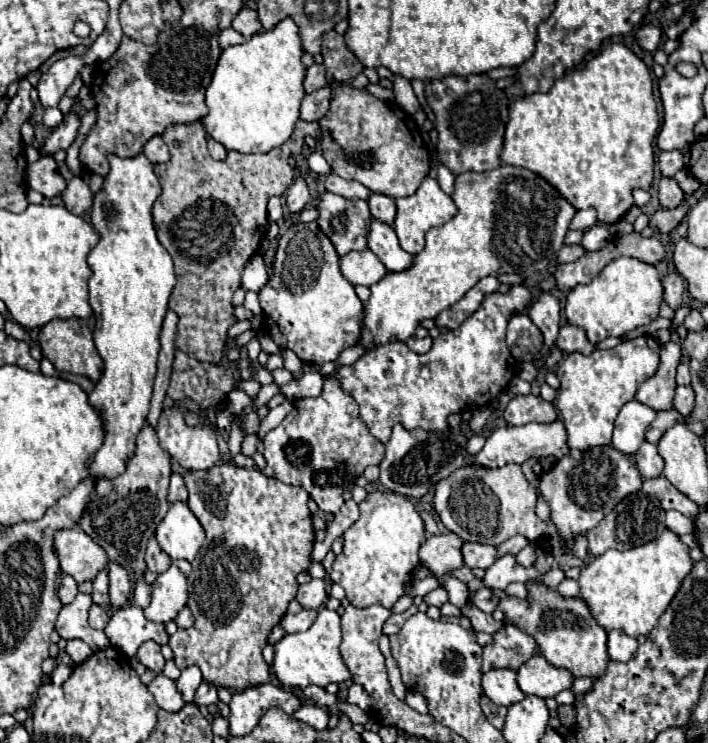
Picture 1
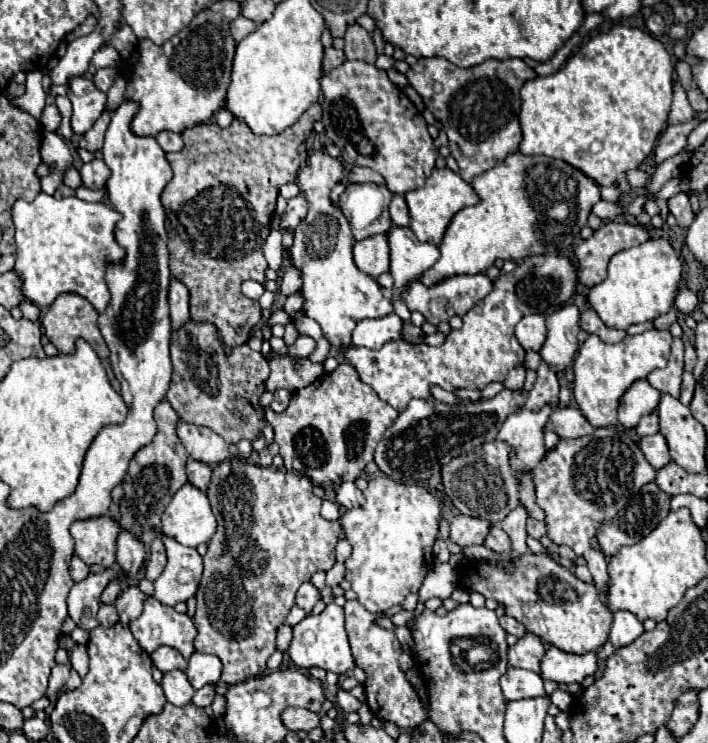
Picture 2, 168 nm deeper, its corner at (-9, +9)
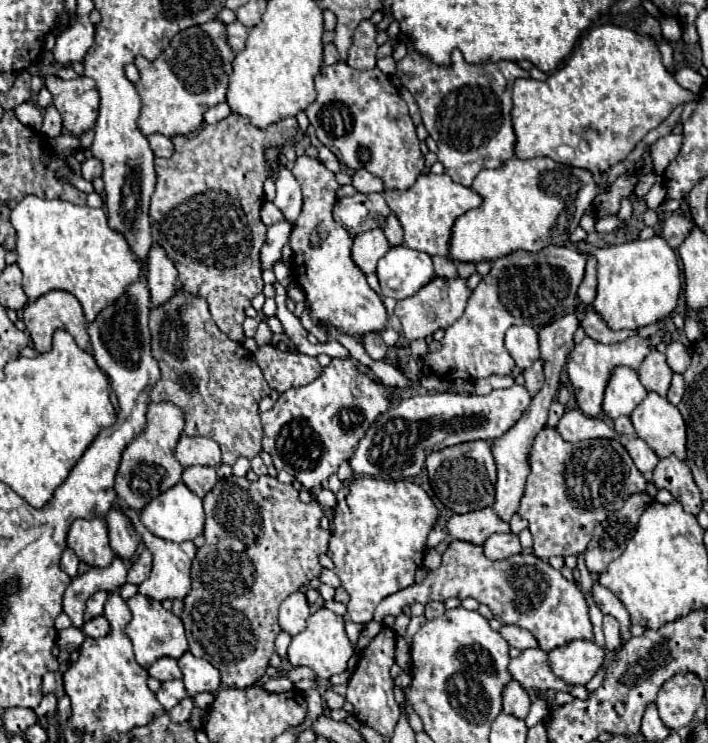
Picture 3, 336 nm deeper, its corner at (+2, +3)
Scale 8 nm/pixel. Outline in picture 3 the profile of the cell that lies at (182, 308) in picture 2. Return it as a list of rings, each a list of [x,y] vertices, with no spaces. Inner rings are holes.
[[[152,243],[146,257],[146,283],[154,305],[162,305],[176,293],[176,275],[168,253],[158,243]]]

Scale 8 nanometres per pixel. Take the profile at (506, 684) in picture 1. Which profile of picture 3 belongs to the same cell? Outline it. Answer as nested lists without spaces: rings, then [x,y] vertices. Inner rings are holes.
[[[510,681],[504,687],[504,713],[526,719],[530,713],[530,697],[518,681]]]

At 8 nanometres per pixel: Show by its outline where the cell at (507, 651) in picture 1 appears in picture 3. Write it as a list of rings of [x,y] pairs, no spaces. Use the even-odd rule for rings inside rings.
[[[540,647],[526,649],[520,653],[520,657],[510,661],[510,673],[512,677],[522,683],[524,687],[534,689],[554,689],[554,691],[570,691],[572,685],[566,681],[560,681],[556,673],[552,673],[552,667],[548,665],[548,653]]]

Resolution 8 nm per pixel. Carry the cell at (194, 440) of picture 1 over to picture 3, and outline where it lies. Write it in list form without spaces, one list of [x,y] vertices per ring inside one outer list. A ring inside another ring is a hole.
[[[182,435],[176,447],[176,459],[182,467],[192,465],[220,465],[220,447],[214,439],[208,437],[188,437]]]

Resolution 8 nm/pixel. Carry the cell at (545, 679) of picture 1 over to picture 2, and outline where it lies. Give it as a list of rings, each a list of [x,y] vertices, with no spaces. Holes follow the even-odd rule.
[[[549,647],[541,659],[541,677],[551,679],[555,683],[581,683],[587,675],[597,671],[597,657],[595,653],[573,655],[565,653],[557,647]]]

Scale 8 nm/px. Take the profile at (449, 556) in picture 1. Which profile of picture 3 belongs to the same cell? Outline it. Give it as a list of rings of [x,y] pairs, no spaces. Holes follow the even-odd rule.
[[[478,509],[472,513],[462,513],[462,515],[452,515],[448,521],[448,533],[454,539],[460,541],[470,541],[476,545],[482,545],[490,535],[494,533],[508,533],[508,523],[500,521],[496,517],[494,509]]]

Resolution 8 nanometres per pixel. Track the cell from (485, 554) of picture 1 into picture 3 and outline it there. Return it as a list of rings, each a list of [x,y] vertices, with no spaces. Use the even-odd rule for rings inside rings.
[[[496,533],[484,543],[484,553],[490,559],[506,559],[520,551],[522,551],[522,545],[518,541],[518,535],[514,533]]]

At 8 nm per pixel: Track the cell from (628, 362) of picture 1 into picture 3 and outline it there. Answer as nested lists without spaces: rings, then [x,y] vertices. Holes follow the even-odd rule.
[[[638,335],[634,337],[628,337],[626,341],[620,341],[620,343],[610,343],[610,345],[604,345],[604,343],[598,343],[594,341],[592,337],[584,337],[570,353],[568,357],[568,363],[566,363],[566,371],[568,371],[568,377],[572,381],[572,387],[574,387],[574,395],[576,395],[576,401],[578,401],[578,407],[590,415],[590,417],[598,417],[600,411],[602,411],[602,397],[604,397],[604,389],[606,389],[606,383],[608,383],[608,377],[610,377],[610,371],[612,367],[616,365],[628,365],[632,369],[638,369],[644,361],[644,357],[652,351],[654,347],[650,345],[650,339],[642,339]]]

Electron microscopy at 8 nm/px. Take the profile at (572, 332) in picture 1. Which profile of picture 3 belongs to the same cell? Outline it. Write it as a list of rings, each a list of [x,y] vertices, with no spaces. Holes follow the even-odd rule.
[[[588,311],[580,325],[584,327],[588,337],[592,337],[592,339],[596,339],[600,343],[618,343],[618,341],[624,341],[624,339],[636,335],[636,331],[630,331],[630,329],[620,329],[620,331],[608,329],[606,321],[596,311]]]

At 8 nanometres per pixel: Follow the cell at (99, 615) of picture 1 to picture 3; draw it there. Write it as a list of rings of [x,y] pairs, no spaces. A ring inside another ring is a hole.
[[[100,615],[100,617],[94,617],[92,621],[84,623],[82,631],[84,631],[88,637],[94,637],[94,639],[98,639],[98,637],[106,637],[106,635],[110,633],[110,623]]]

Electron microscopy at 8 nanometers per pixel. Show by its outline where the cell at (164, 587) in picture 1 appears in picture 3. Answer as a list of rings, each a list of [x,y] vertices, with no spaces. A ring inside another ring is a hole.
[[[118,505],[132,521],[134,529],[142,535],[142,541],[144,545],[148,547],[148,551],[152,553],[154,557],[154,565],[152,565],[152,573],[150,577],[140,585],[140,593],[156,599],[156,601],[164,601],[164,599],[184,599],[190,591],[190,565],[194,561],[194,555],[196,555],[196,547],[192,541],[184,541],[184,543],[174,543],[174,541],[164,541],[156,535],[152,535],[138,519],[138,513],[128,509],[126,505]]]

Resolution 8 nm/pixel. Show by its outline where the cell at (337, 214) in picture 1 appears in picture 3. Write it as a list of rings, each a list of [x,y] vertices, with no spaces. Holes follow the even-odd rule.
[[[358,193],[354,197],[342,197],[334,207],[334,219],[352,235],[360,235],[374,227],[384,227],[390,207],[382,193]]]

